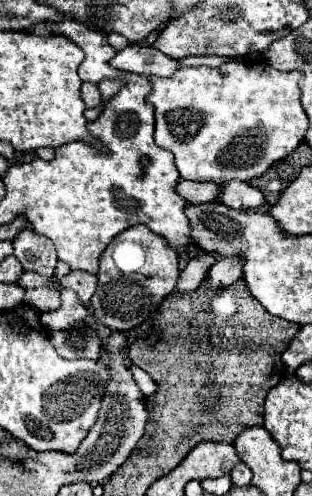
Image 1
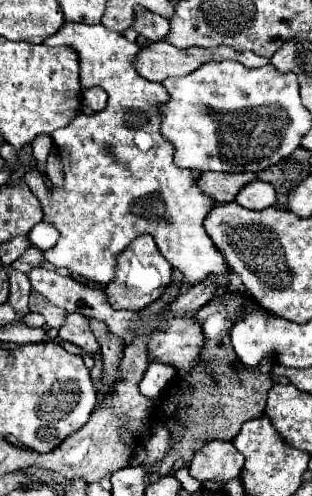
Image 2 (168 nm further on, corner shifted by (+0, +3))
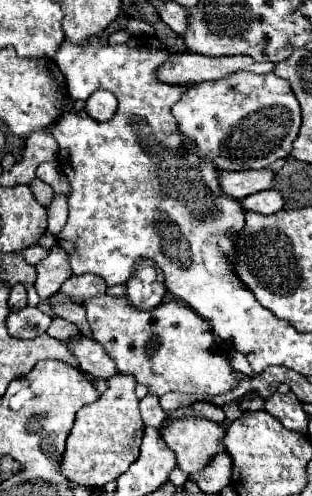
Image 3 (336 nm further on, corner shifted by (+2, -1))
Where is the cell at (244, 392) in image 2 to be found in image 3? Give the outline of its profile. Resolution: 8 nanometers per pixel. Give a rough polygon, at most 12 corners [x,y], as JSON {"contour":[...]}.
{"contour":[[233,400],[223,406],[227,420],[223,422],[225,428],[229,422],[243,416],[239,408],[241,400]]}

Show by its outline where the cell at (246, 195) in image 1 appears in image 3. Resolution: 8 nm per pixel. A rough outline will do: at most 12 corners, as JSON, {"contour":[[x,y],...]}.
{"contour":[[263,190],[241,200],[245,210],[275,214],[283,208],[277,190]]}

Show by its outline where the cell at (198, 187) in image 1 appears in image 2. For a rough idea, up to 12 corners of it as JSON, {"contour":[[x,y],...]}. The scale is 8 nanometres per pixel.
{"contour":[[205,172],[197,180],[217,204],[231,202],[255,176]]}

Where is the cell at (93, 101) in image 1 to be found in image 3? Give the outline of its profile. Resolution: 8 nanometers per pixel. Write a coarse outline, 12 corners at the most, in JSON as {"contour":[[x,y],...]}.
{"contour":[[107,90],[87,98],[87,114],[109,122],[117,112],[117,98]]}

